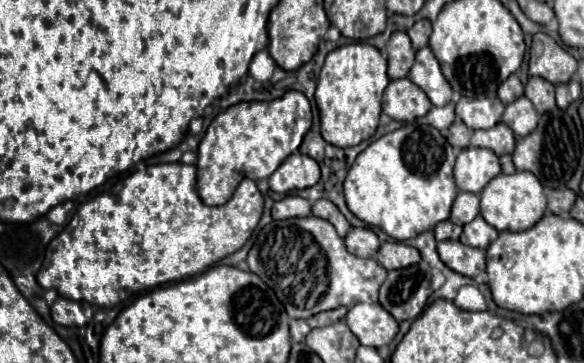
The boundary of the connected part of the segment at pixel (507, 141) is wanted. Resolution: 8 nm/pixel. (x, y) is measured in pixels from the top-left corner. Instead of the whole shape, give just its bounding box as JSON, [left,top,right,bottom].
[470,121,516,155]

